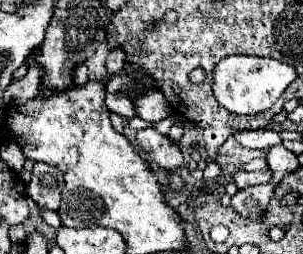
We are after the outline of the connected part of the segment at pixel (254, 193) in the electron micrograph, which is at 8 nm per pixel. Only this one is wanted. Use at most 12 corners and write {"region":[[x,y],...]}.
{"region":[[272,182],[238,190],[232,208],[260,220],[270,204]]}

